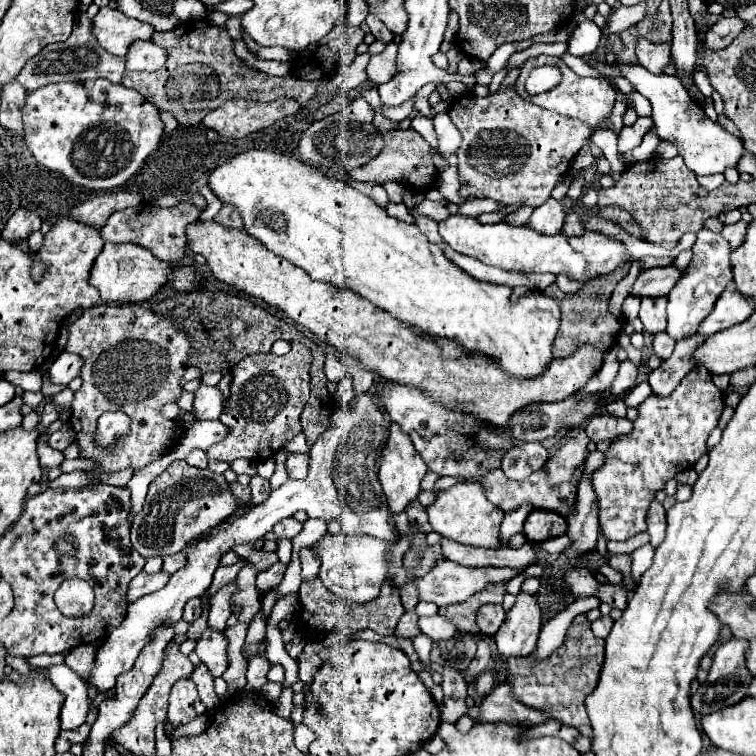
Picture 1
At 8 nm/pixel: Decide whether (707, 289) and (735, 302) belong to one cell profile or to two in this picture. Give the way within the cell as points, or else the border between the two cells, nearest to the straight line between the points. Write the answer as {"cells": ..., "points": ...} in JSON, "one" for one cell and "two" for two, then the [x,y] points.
{"cells":"two","points":[[697,334],[701,321],[711,314],[721,293],[728,289],[728,286],[733,285]]}

